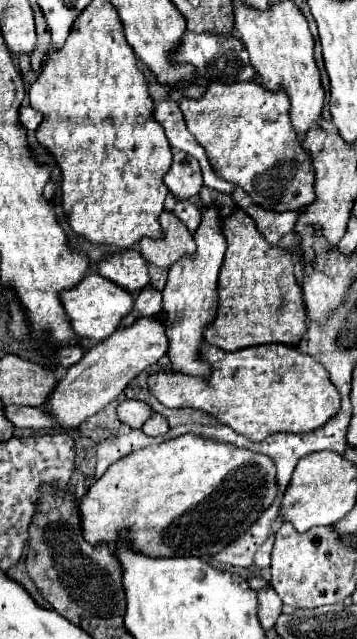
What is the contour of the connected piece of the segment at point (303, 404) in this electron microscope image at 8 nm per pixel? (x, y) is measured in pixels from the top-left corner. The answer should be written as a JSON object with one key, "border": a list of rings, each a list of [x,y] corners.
{"border":[[[203,343],[199,349],[201,361],[205,361],[211,367],[211,375],[207,377],[195,377],[185,373],[175,373],[171,367],[167,367],[161,373],[149,375],[149,391],[153,397],[157,397],[165,407],[193,407],[201,409],[209,415],[213,415],[219,423],[229,425],[237,433],[261,441],[271,433],[285,431],[285,433],[307,433],[317,427],[321,427],[325,421],[329,421],[337,409],[341,407],[341,397],[335,385],[329,379],[329,373],[307,353],[301,353],[299,349],[271,343],[271,345],[257,345],[247,347],[241,351],[227,353],[219,347],[213,347],[209,343]]]}

